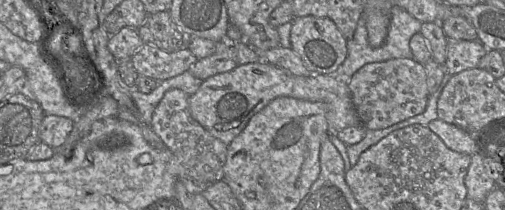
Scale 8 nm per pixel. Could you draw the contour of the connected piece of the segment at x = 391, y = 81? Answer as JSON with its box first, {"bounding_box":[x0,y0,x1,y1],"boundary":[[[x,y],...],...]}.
{"bounding_box":[348,59,428,130],"boundary":[[[390,59],[362,66],[348,82],[356,113],[365,129],[380,130],[422,114],[428,103],[424,65],[411,59]]]}

